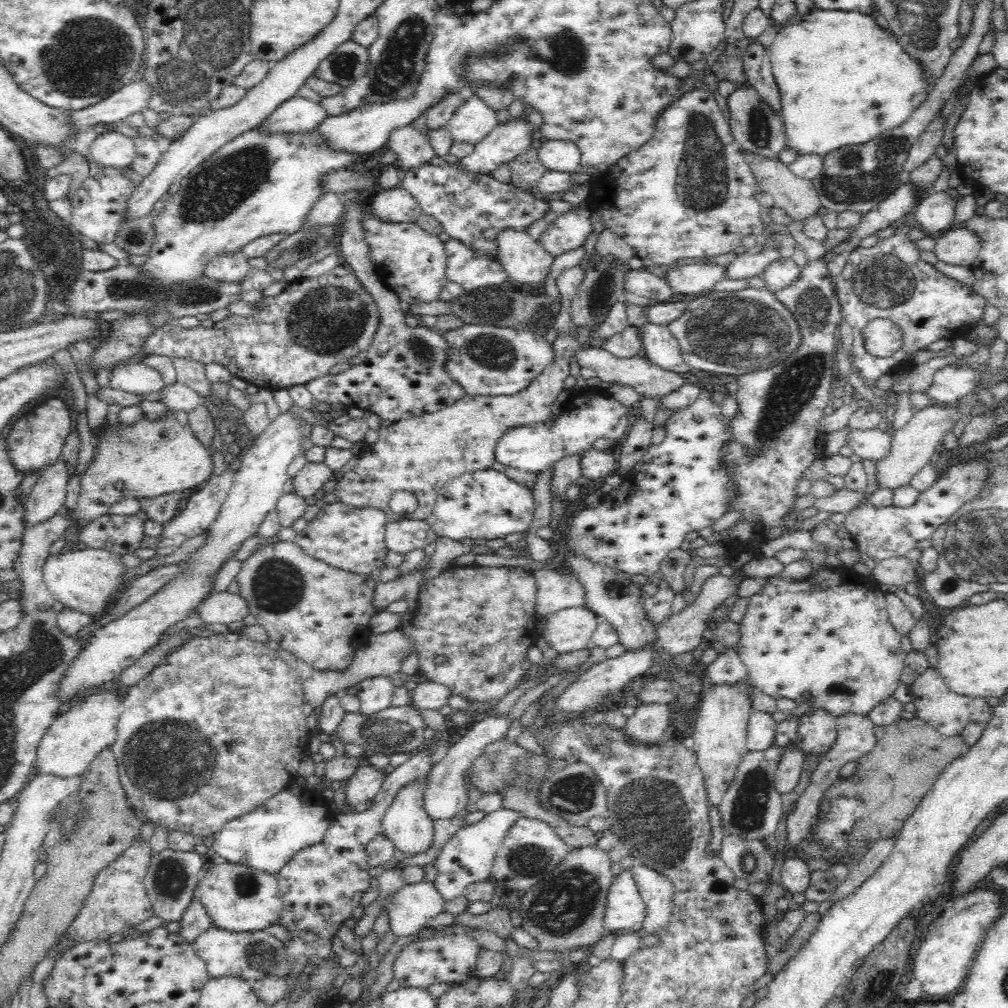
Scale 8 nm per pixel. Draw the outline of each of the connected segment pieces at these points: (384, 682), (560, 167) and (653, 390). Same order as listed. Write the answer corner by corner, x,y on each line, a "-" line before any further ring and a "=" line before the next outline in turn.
376,676
360,680
355,686
356,695
360,699
360,713
375,714
392,704
394,690
396,690
394,677
=
544,140
537,148
544,167
550,170
574,173
582,158
579,146
570,140
=
589,346
576,350
576,352
574,352
574,359
580,368
586,367
595,370
600,380
616,384
628,384
628,386
632,386
641,396
660,398
684,384
684,379
682,379
680,373
664,370
652,364
652,362
643,355
636,355
629,359
618,358
602,349
602,347

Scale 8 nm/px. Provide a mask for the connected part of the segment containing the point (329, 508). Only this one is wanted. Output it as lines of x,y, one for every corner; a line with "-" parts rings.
336,501
317,509
312,520
292,538
306,555
310,555
334,568
354,574
369,575
375,568
385,567
389,549
385,543
387,514
378,508
358,508

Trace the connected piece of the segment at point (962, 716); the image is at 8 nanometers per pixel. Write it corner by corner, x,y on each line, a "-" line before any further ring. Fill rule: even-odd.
932,666
909,685
909,690
911,702
916,708
916,717
934,727
943,737
957,737
972,722
986,726
994,716
994,708
988,704
986,698
972,698
950,691
937,668

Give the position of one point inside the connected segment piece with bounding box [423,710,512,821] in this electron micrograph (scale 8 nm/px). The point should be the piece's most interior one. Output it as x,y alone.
445,791

